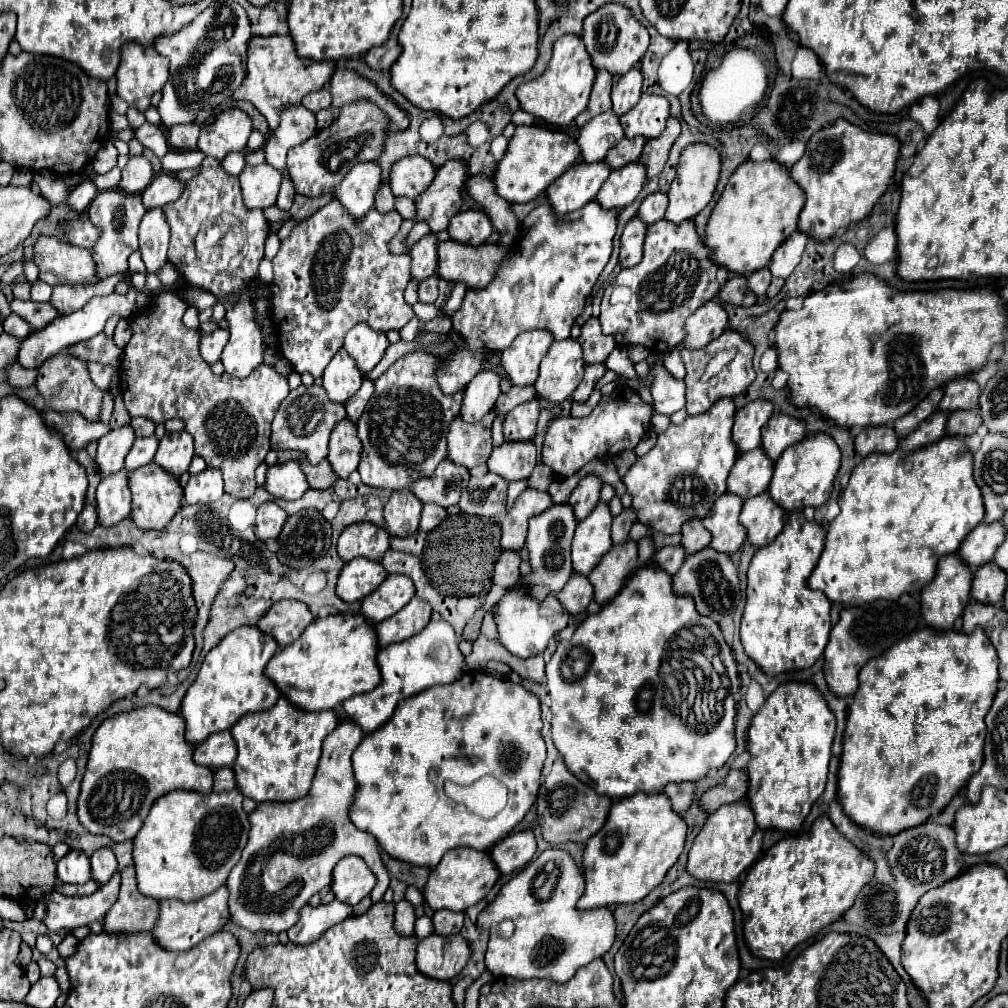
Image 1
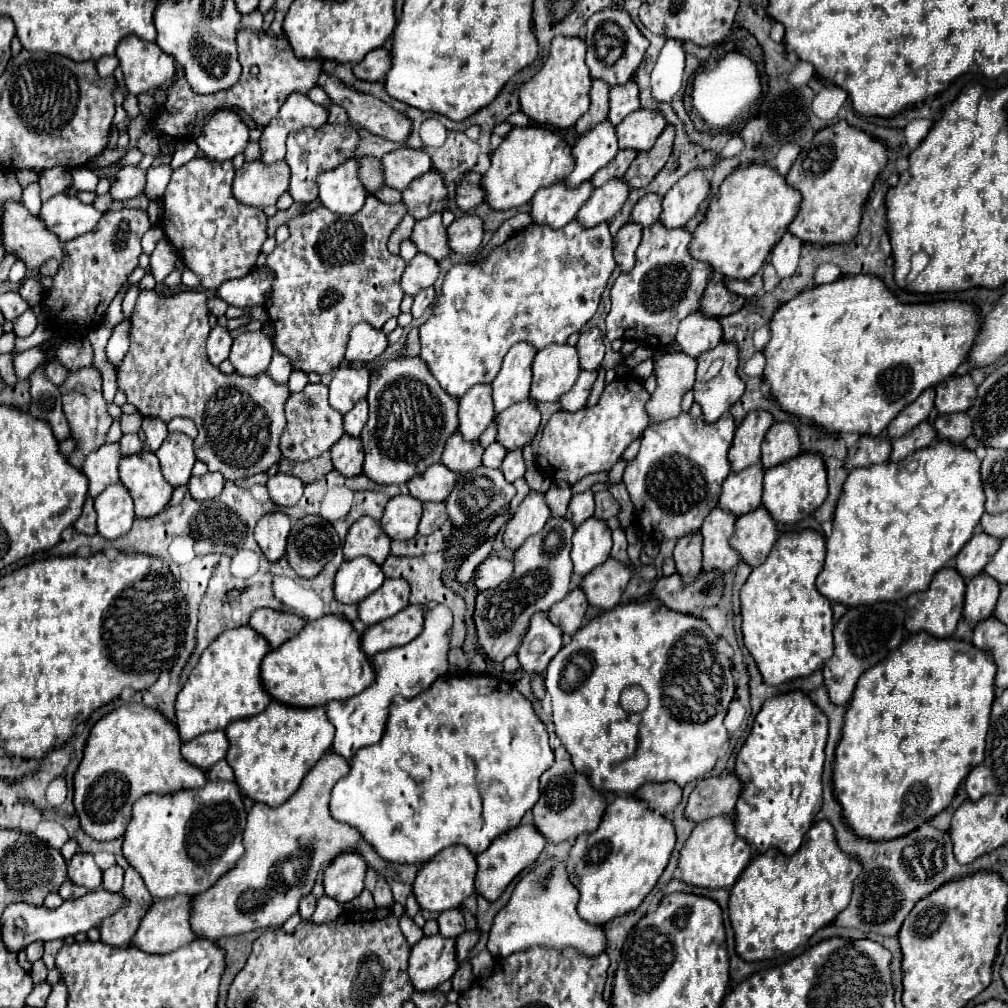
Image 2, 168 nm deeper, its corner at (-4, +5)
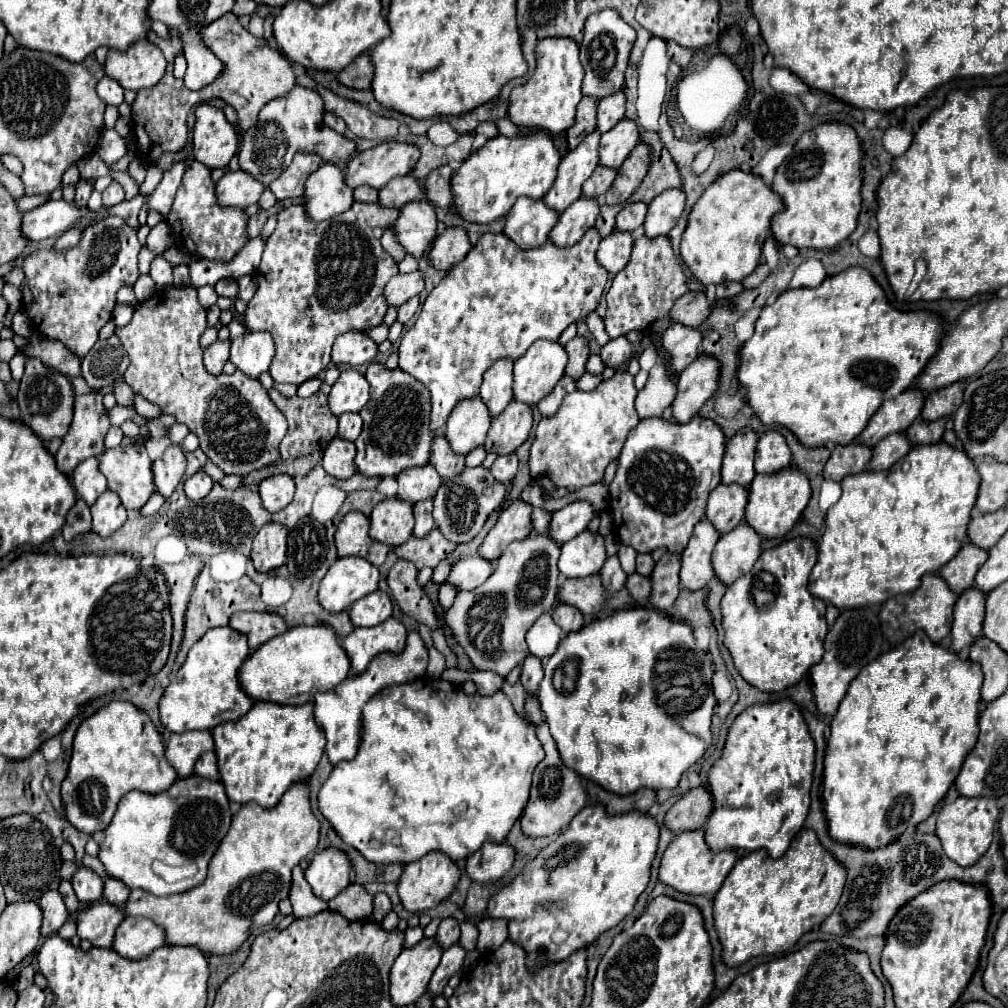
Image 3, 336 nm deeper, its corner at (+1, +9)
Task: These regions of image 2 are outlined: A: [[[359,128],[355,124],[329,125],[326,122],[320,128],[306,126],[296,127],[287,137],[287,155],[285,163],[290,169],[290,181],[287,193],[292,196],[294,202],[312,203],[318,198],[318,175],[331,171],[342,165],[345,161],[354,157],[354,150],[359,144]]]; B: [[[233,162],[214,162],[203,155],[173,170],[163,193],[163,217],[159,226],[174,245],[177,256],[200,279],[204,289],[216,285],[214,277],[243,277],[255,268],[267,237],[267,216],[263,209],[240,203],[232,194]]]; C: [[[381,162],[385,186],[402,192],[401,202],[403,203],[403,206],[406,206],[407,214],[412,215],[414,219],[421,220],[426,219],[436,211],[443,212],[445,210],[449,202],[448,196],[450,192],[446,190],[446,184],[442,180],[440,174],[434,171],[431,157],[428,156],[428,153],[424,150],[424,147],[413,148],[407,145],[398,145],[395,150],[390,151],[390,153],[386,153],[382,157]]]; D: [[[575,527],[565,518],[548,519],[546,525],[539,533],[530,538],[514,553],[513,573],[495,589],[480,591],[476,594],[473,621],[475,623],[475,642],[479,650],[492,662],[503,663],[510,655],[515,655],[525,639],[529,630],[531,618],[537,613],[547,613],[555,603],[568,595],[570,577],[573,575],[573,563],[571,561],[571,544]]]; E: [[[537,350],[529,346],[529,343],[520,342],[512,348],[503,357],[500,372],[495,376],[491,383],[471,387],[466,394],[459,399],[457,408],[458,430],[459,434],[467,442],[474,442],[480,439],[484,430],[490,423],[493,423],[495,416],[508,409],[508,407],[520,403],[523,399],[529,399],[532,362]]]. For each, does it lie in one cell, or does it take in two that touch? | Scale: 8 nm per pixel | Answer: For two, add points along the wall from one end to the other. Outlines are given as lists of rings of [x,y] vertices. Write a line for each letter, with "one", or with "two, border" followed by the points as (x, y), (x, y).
A: one
B: one
C: two, border (433, 168), (416, 177), (401, 191)
D: one
E: two, border (489, 383), (493, 411), (496, 414)

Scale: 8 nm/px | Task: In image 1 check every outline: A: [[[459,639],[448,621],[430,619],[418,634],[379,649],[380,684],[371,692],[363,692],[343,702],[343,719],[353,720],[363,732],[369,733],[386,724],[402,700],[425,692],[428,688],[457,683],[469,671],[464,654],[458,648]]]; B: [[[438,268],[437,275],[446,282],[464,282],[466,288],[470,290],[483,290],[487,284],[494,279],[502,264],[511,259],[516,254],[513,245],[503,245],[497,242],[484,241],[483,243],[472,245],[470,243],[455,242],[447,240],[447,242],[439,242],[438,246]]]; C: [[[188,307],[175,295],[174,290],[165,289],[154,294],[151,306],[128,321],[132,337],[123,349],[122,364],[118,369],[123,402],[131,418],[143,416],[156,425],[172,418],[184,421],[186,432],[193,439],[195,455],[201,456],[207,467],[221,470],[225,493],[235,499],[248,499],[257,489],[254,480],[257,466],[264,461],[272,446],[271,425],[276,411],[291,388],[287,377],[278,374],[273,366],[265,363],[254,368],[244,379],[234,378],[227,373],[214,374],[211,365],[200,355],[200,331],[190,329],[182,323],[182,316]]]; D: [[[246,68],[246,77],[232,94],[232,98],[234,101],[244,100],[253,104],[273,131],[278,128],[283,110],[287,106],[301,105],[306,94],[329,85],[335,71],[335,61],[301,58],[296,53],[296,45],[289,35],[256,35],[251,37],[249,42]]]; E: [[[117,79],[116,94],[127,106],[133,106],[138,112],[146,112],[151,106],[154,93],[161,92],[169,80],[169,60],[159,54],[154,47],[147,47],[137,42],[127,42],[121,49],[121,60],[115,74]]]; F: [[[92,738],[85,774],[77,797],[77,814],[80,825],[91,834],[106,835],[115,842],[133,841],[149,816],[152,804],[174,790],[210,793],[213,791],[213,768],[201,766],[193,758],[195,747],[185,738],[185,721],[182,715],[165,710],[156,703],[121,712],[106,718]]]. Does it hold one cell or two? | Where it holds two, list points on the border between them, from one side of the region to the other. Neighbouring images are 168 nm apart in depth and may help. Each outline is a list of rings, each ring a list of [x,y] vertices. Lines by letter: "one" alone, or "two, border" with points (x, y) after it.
A: one
B: one
C: one
D: one
E: one
F: one

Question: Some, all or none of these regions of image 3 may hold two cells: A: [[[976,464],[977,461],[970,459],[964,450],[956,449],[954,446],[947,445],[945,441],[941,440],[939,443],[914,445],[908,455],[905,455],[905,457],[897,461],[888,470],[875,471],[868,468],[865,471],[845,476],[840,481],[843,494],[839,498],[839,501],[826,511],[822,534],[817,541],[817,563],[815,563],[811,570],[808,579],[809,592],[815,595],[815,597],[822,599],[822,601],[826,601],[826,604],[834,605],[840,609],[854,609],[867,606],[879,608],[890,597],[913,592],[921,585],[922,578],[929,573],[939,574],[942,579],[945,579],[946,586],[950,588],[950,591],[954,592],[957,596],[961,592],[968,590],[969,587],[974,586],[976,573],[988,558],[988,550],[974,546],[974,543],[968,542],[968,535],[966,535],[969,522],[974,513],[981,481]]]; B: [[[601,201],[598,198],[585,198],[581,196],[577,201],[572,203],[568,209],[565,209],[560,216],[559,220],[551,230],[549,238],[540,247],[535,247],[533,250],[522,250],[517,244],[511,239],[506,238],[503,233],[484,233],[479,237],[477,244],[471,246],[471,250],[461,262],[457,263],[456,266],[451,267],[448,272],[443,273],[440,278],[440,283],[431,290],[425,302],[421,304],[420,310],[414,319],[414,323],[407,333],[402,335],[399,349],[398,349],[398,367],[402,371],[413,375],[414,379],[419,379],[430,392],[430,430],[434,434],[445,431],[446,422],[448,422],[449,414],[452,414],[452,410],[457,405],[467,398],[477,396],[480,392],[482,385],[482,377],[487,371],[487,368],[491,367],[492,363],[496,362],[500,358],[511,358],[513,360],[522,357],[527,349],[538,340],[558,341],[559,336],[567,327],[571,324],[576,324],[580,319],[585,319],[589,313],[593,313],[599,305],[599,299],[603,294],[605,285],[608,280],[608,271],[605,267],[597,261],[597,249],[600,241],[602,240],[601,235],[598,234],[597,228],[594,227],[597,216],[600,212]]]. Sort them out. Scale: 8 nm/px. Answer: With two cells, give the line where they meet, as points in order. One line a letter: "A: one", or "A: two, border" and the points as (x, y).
A: two, border (967, 541), (952, 557), (938, 573)
B: two, border (593, 225), (576, 242), (568, 246), (558, 246), (549, 238)

